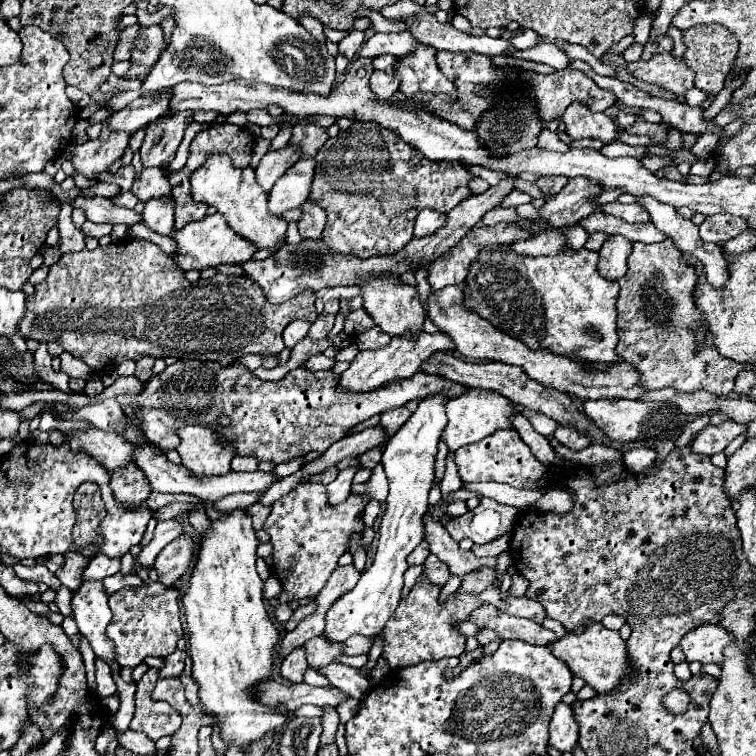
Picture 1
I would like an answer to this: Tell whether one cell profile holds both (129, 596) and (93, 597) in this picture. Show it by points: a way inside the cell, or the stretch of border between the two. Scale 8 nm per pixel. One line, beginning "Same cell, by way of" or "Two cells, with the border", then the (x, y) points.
Two cells, with the border (109, 594), (108, 603), (112, 610), (112, 620), (106, 629), (106, 635), (111, 639), (111, 642), (114, 642), (114, 659), (121, 668)

